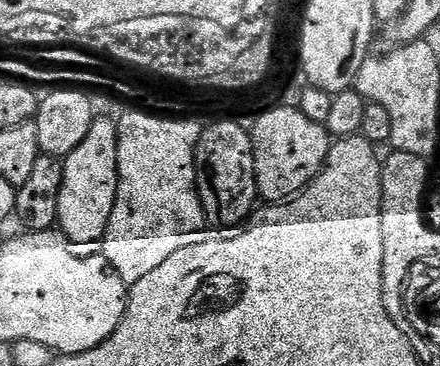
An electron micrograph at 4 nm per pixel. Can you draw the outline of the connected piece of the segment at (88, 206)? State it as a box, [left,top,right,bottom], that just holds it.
[57,114,119,246]

